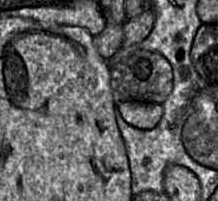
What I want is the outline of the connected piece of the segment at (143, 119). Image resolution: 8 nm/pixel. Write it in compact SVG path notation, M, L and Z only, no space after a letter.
M126 101L116 108L129 125L144 130L157 126L164 113L163 105L159 103Z

